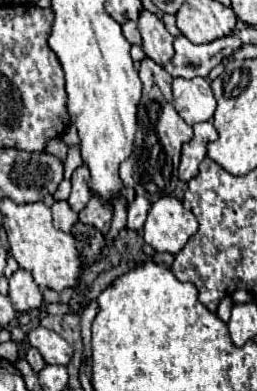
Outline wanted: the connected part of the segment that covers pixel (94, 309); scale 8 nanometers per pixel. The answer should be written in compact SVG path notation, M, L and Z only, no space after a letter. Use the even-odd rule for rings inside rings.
M93 299L93 301L89 303L89 307L81 313L81 335L83 335L87 359L91 359L91 323L93 323L93 319L95 319L95 313L99 313L99 303L97 303L97 299Z

